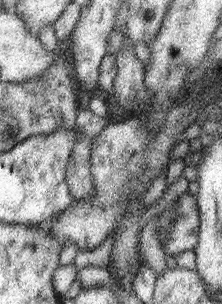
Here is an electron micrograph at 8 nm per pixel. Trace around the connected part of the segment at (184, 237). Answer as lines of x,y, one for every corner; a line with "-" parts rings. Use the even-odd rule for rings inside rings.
186,192
176,201
175,223
164,233
167,255
177,255
186,250
194,250
199,244
201,218
197,198

